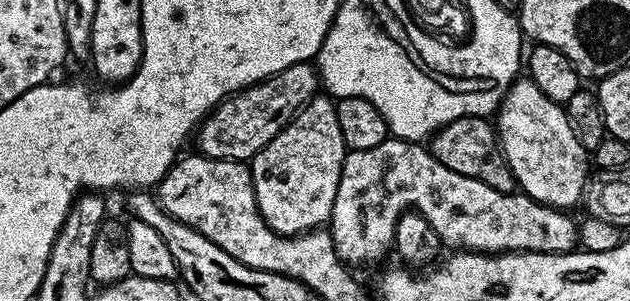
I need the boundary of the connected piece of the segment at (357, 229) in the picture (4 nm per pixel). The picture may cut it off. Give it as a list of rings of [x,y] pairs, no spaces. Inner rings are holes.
[[[388,137],[376,149],[347,150],[340,173],[340,185],[336,189],[336,201],[332,205],[328,230],[334,238],[334,248],[343,264],[378,263],[395,246],[394,230],[403,211],[416,210],[432,225],[443,244],[450,249],[461,249],[488,255],[501,255],[511,251],[531,251],[564,255],[575,250],[578,243],[578,227],[573,214],[565,210],[537,203],[527,195],[497,191],[476,177],[464,177],[448,165],[440,165],[436,157],[421,142]]]

